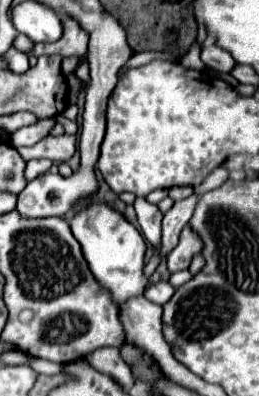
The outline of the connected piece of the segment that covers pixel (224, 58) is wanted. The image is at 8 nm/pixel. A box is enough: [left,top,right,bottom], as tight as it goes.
[201,43,237,73]

